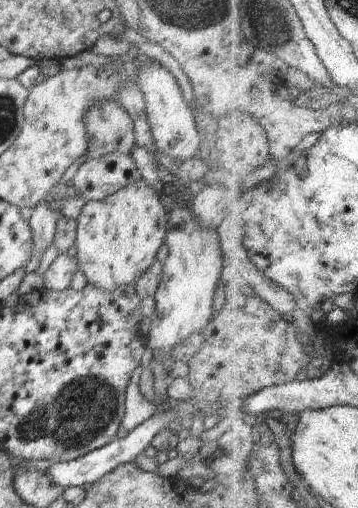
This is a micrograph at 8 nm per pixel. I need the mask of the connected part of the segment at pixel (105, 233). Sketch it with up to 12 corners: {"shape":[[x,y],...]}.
{"shape":[[142,178],[87,201],[75,259],[105,292],[135,284],[169,228]]}

